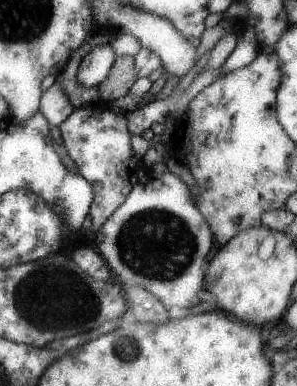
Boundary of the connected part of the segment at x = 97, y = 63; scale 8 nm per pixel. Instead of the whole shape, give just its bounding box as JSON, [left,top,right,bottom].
[79,45,117,87]

